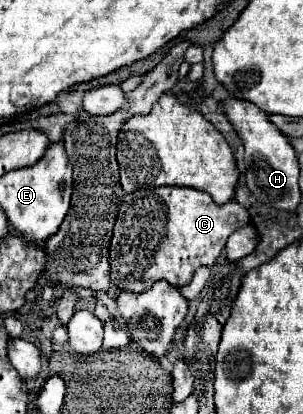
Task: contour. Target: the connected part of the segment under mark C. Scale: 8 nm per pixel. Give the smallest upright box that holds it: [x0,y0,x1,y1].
[109,187,251,293]

